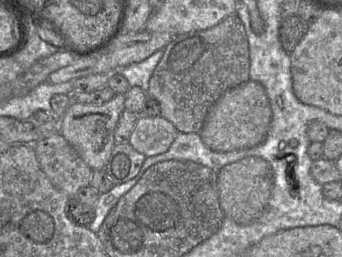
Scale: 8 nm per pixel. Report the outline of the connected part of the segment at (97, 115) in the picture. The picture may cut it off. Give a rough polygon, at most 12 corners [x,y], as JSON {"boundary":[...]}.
{"boundary":[[125,94],[72,102],[60,134],[93,170],[104,170]]}

